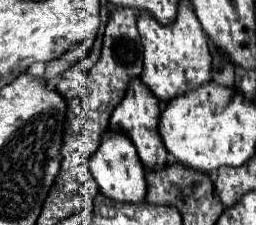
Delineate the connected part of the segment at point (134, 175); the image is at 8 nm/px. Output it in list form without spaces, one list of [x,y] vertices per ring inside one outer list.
[[[107,131],[107,135],[101,141],[101,147],[89,159],[89,169],[99,185],[99,191],[107,199],[113,199],[117,203],[135,203],[135,205],[145,201],[147,195],[145,169],[139,163],[139,157],[135,155],[135,147],[131,147],[131,139],[127,139],[127,135]]]

